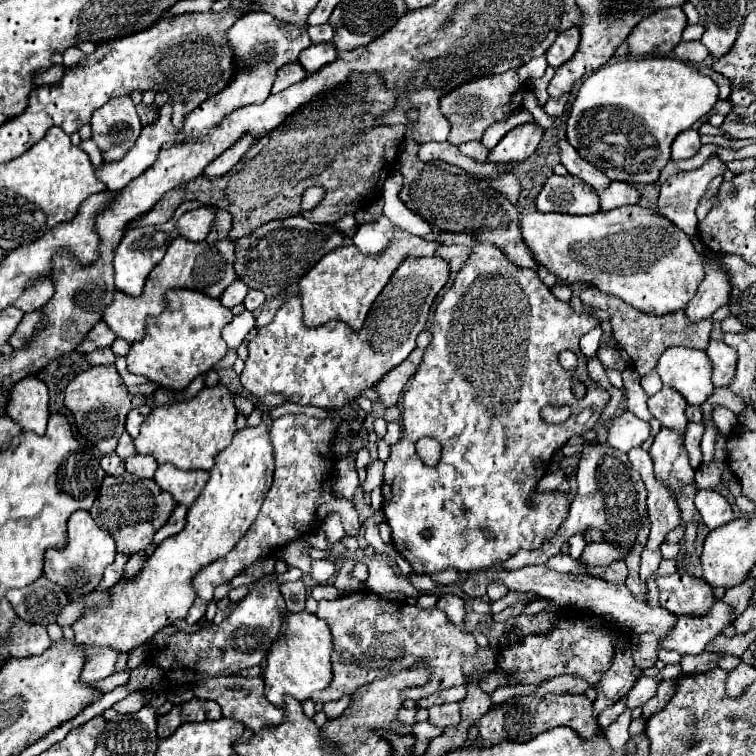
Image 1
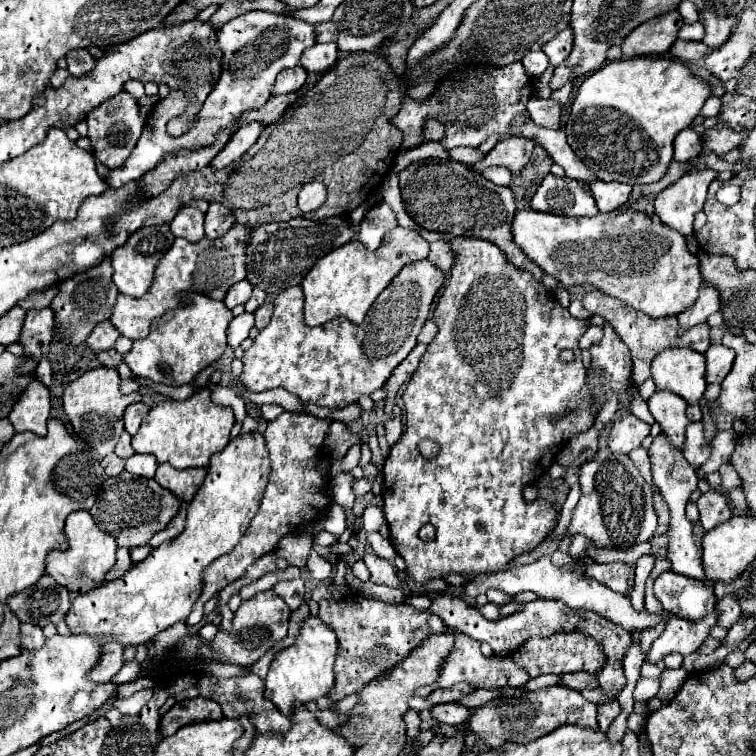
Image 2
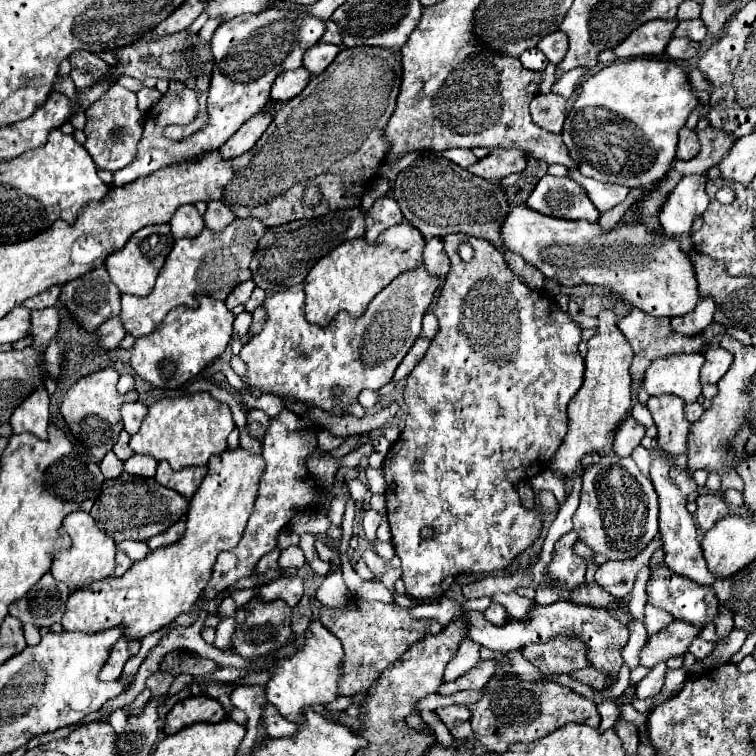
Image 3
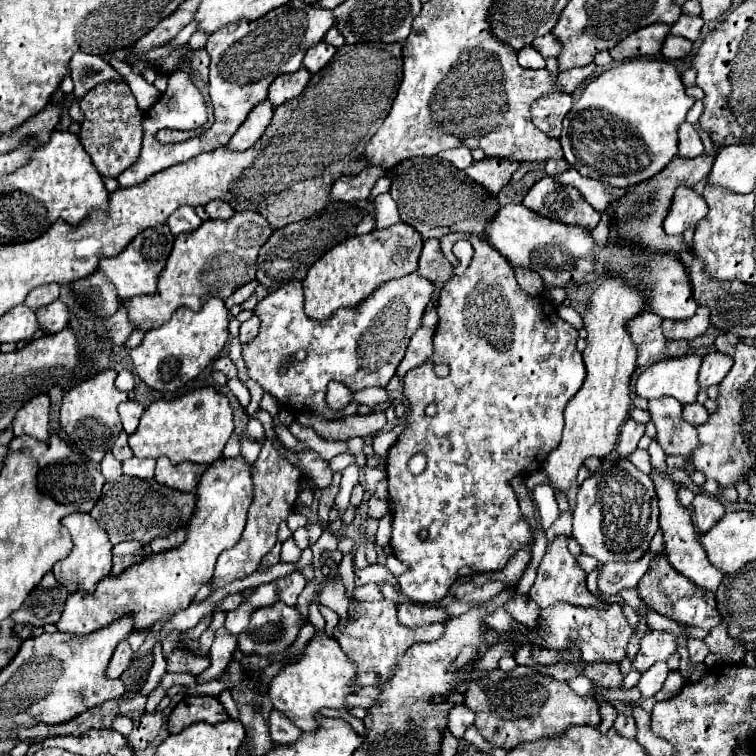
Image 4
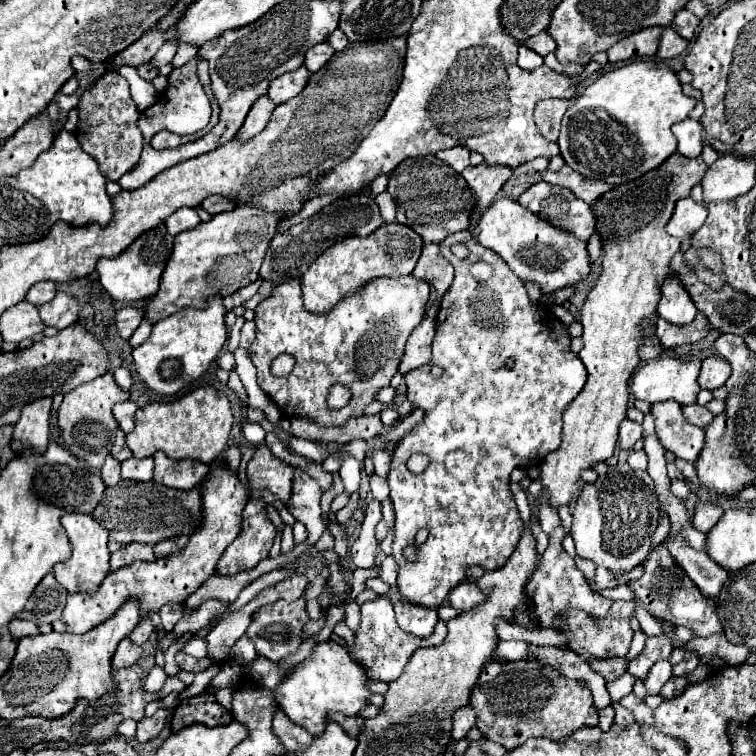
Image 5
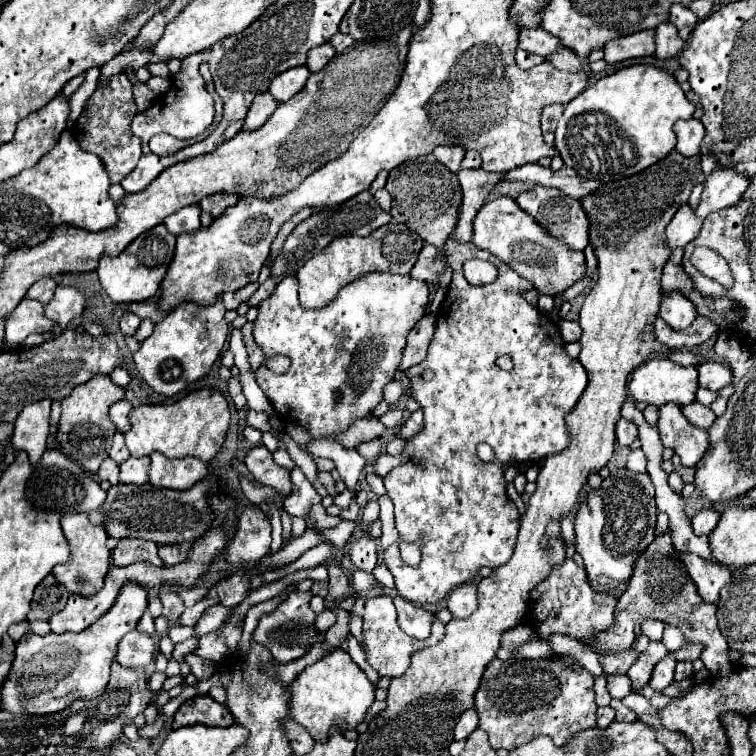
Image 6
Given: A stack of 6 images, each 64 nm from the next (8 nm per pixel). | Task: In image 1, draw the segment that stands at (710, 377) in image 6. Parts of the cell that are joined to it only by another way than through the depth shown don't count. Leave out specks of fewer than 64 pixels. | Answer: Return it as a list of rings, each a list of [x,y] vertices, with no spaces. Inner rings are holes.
[[[712,340],[706,348],[706,354],[712,360],[712,384],[726,388],[736,370],[736,350],[724,342]]]

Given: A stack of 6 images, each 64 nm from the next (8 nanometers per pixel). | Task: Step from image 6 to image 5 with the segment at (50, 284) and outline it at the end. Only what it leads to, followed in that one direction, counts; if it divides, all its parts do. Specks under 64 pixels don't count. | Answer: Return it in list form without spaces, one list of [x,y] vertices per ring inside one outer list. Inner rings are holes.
[[[42,280],[42,282],[36,282],[36,284],[28,290],[26,300],[32,302],[32,304],[36,304],[36,306],[42,306],[42,304],[50,302],[50,300],[54,298],[54,294],[56,294],[56,284],[50,282],[50,280]]]

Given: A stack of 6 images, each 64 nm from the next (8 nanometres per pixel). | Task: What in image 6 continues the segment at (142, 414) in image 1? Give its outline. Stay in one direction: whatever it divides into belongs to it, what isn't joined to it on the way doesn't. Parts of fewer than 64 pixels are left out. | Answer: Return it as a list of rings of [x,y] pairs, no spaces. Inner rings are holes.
[[[120,400],[110,408],[110,420],[114,422],[114,426],[120,432],[128,432],[128,428],[130,428],[130,422],[128,422],[128,412],[130,410],[132,410],[132,404],[126,402],[126,400]]]

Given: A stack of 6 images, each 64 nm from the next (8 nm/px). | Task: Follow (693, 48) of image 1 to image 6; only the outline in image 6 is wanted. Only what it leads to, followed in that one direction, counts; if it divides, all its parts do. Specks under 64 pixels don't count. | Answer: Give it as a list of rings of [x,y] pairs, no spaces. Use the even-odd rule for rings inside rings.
[[[662,22],[656,26],[656,58],[666,60],[676,56],[684,48],[684,42],[678,36],[678,30],[672,22]]]

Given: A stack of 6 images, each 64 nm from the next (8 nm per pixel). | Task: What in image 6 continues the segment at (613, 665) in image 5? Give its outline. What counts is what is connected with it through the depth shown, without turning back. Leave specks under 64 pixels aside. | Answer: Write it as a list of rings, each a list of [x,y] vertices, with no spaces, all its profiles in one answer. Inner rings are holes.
[[[626,650],[626,652],[618,652],[618,654],[606,654],[600,656],[600,664],[604,668],[604,672],[610,674],[626,674],[626,670],[630,668],[630,664],[640,656],[640,652],[636,650]]]

